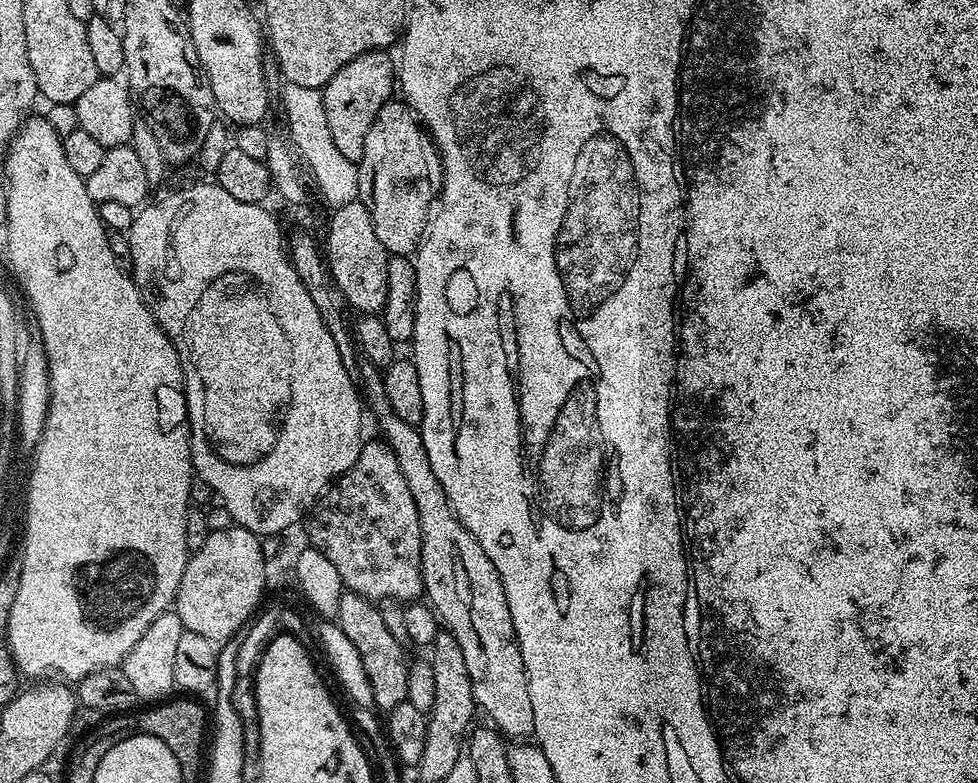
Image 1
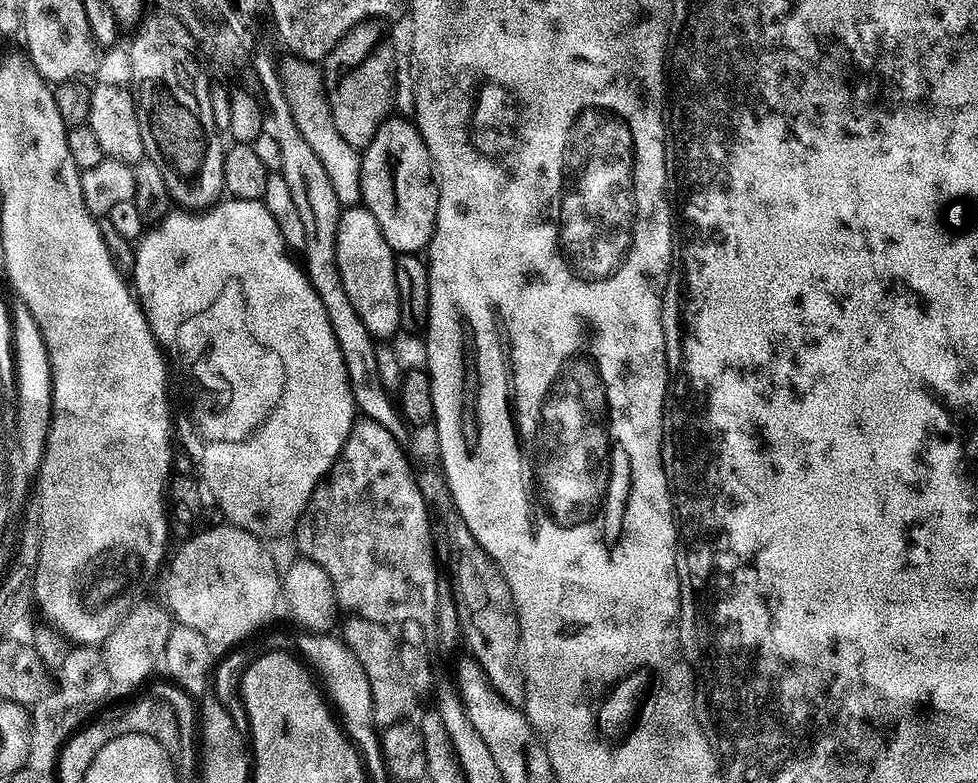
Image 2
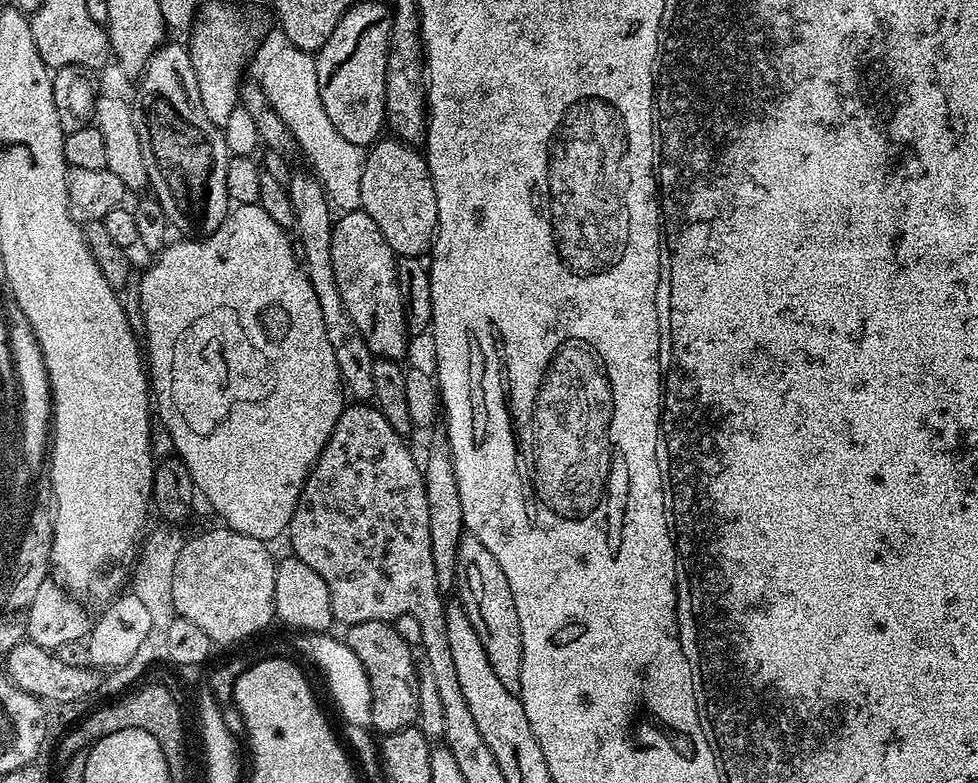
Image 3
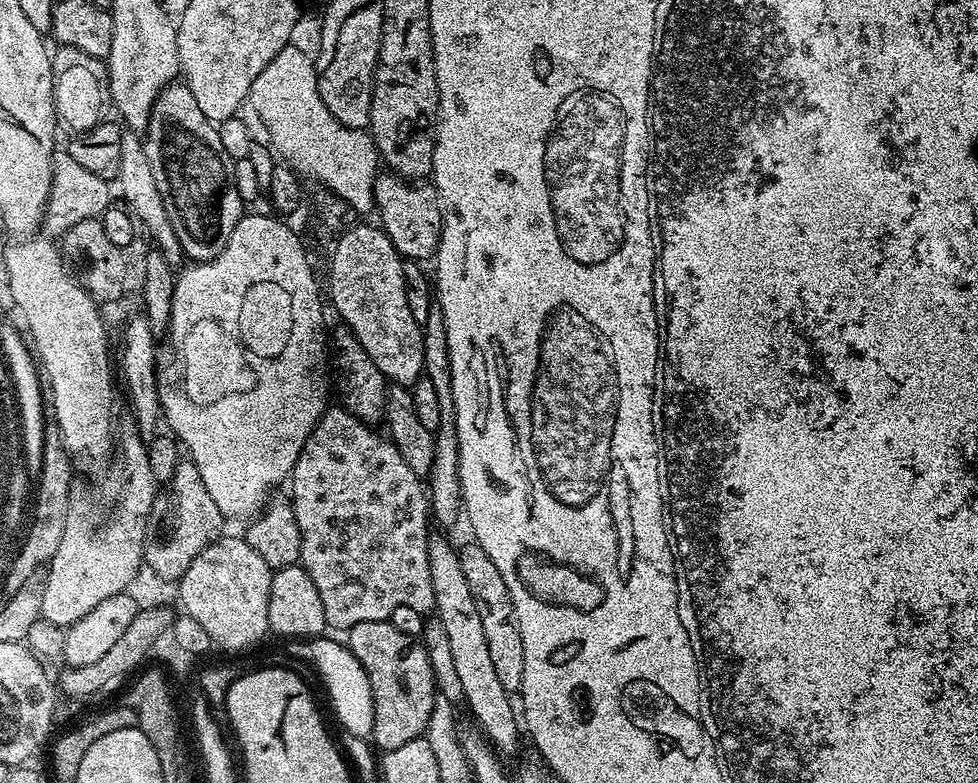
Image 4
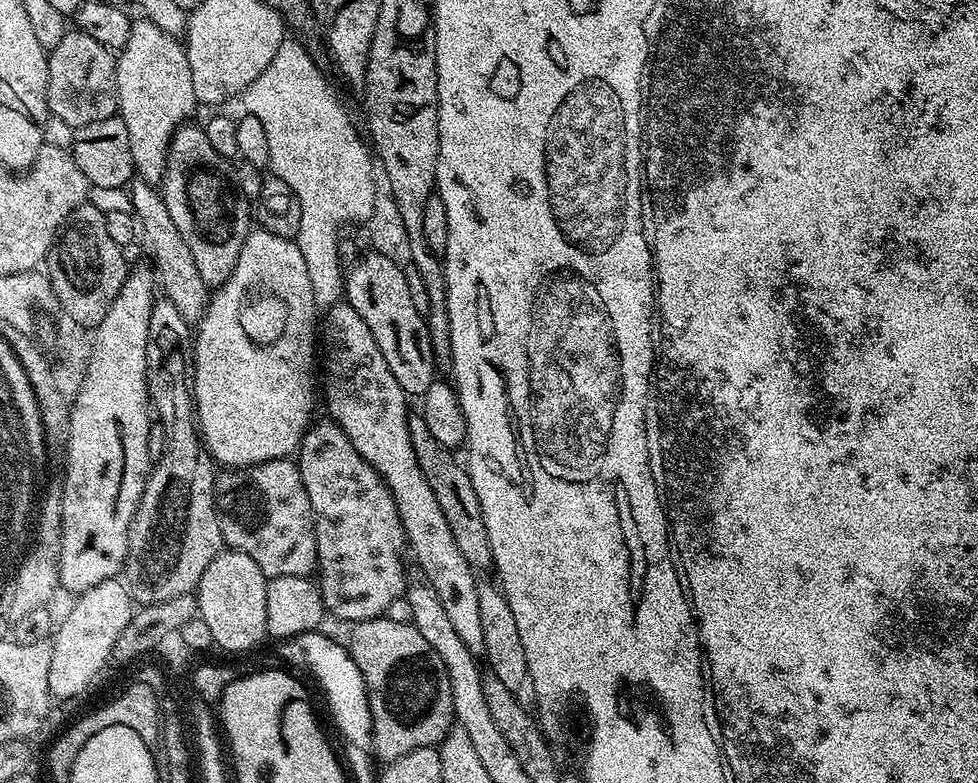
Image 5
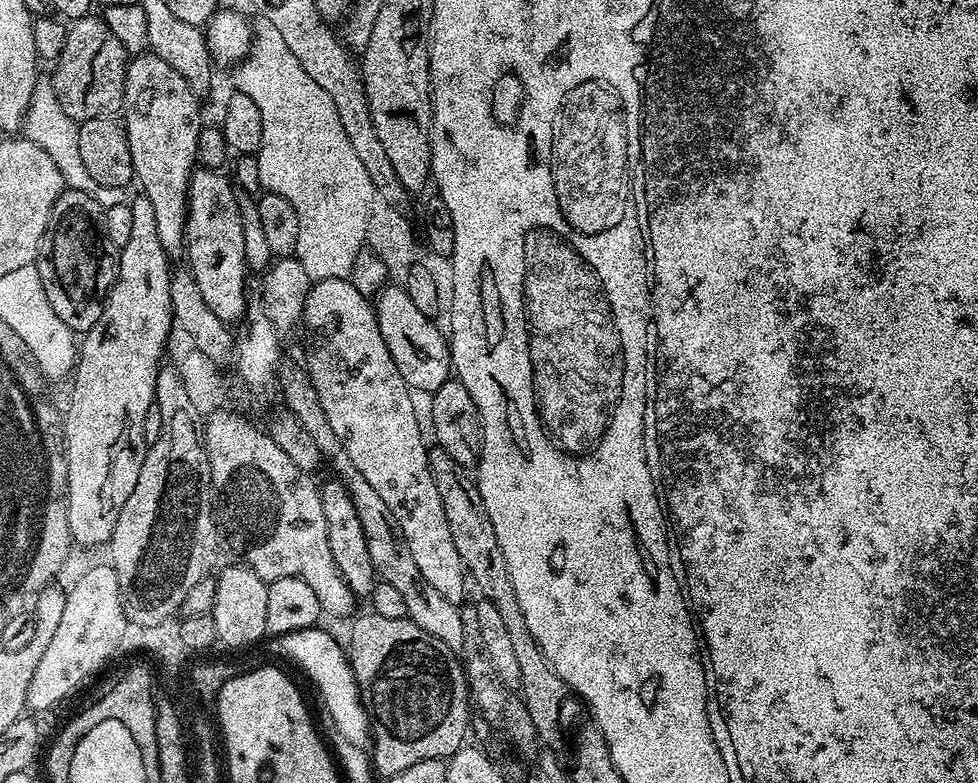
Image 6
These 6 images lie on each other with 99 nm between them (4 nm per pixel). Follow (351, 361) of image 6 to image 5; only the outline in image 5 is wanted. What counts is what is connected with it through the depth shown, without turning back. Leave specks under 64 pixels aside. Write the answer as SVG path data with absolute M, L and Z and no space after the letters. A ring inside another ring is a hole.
M346 302L335 304L327 309L328 321L322 324L322 368L328 373L322 376L322 400L328 407L327 415L350 438L354 450L374 466L374 470L384 479L386 486L392 491L394 502L398 506L400 521L404 527L404 539L410 549L410 556L416 559L416 564L421 568L423 579L434 586L434 594L442 602L446 609L446 615L458 638L466 642L466 646L474 654L483 653L482 642L482 618L478 614L478 576L473 568L462 558L462 550L458 550L458 542L454 542L454 534L450 534L450 525L442 515L442 506L438 506L438 498L434 498L434 490L430 490L430 482L422 475L418 466L418 458L414 458L414 446L410 446L410 426L408 418L410 415L410 397L398 386L394 379L390 366L386 366L386 358L382 358L382 350L378 350L378 342L374 342L374 334L370 334L370 326L362 322L358 310Z

